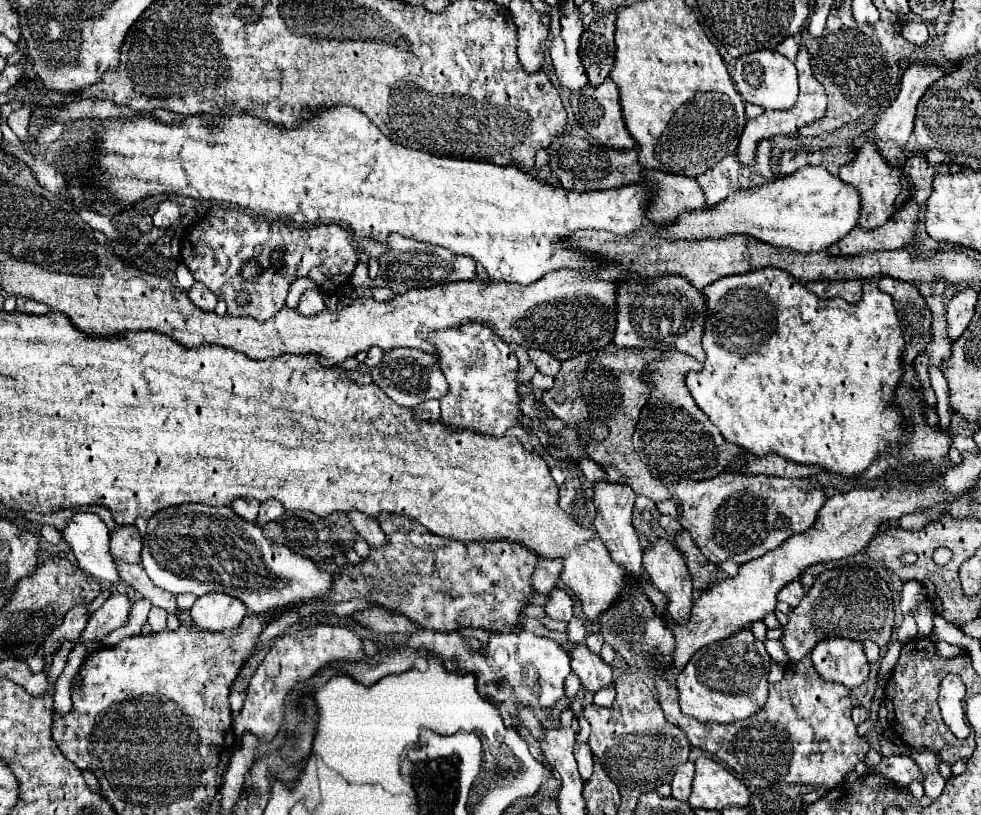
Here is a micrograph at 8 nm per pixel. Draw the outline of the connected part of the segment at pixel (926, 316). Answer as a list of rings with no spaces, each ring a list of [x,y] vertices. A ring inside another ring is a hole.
[[[882,276],[878,280],[878,288],[882,292],[888,292],[894,298],[900,328],[902,328],[904,340],[906,340],[904,362],[914,364],[914,360],[926,350],[926,346],[932,338],[932,316],[930,316],[932,312],[926,304],[924,296],[918,292],[918,288],[914,284]]]

